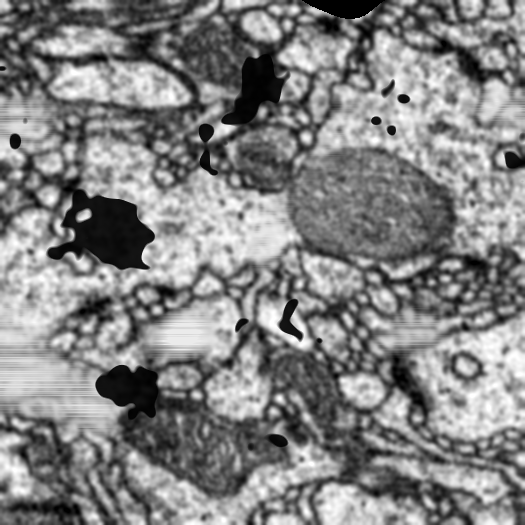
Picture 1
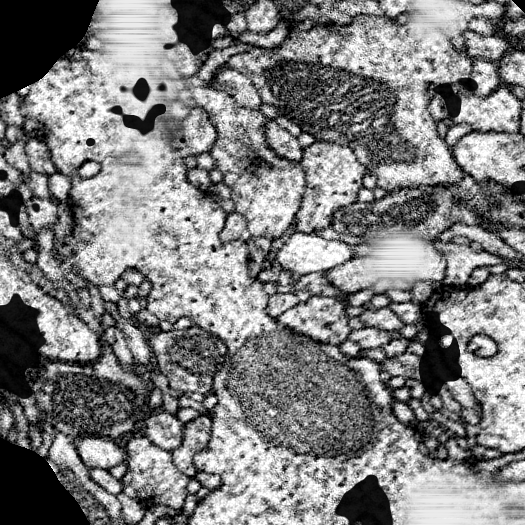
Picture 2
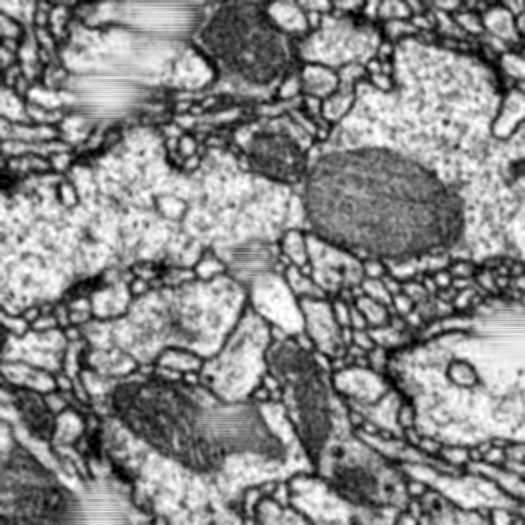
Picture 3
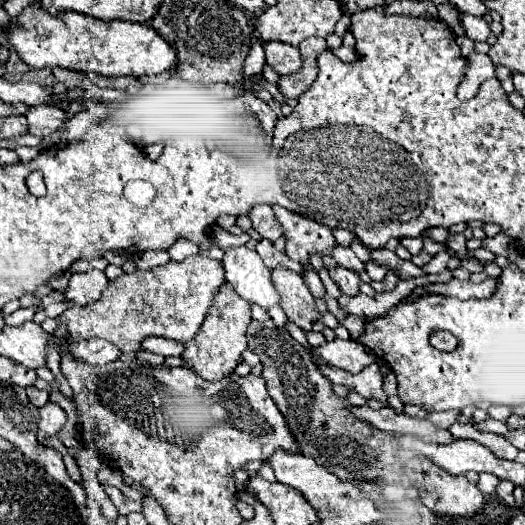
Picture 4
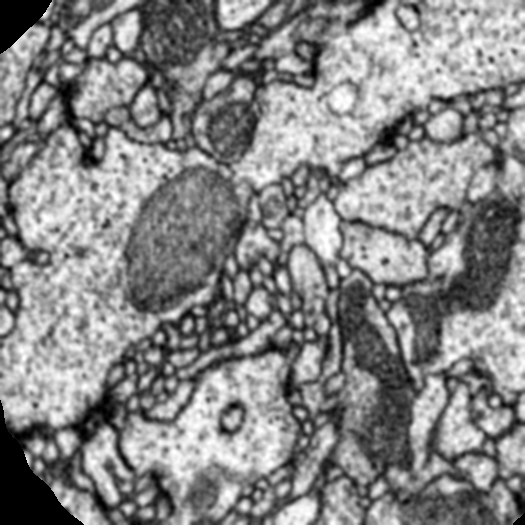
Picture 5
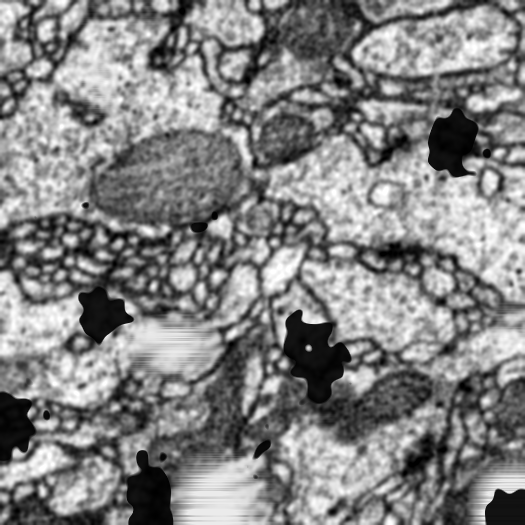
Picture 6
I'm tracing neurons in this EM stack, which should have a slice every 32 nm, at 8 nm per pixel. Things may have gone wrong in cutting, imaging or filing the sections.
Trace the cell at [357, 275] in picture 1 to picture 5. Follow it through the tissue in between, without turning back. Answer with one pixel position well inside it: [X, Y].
[255, 243]

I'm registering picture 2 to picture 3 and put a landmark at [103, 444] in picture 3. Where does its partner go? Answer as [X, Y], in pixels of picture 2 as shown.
[298, 30]

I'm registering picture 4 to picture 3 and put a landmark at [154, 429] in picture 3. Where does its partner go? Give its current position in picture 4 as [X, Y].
[138, 414]

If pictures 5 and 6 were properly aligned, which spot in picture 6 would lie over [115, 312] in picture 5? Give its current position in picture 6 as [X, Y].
[73, 184]

